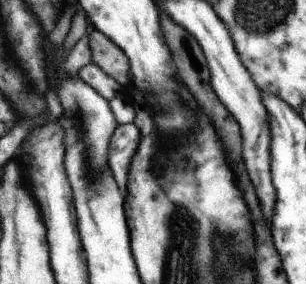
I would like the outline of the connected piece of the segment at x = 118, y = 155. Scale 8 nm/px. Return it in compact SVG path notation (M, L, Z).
M135 123L131 125L119 125L115 137L111 137L111 153L109 153L109 165L115 169L115 177L119 177L119 185L127 189L129 185L129 169L133 163L133 155L137 153L141 143L141 131Z

